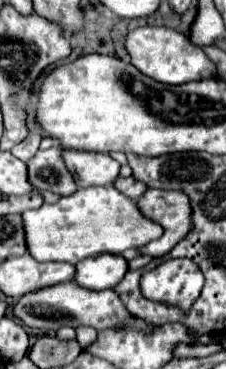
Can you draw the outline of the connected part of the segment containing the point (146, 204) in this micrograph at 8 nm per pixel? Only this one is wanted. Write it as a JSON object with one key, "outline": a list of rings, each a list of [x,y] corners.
{"outline":[[[146,190],[136,204],[146,218],[164,228],[164,234],[158,240],[136,248],[142,256],[166,256],[190,232],[192,208],[184,192]]]}

